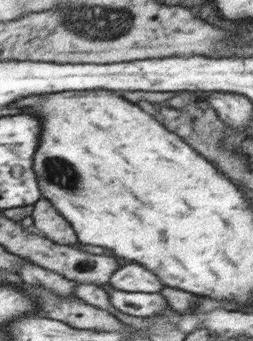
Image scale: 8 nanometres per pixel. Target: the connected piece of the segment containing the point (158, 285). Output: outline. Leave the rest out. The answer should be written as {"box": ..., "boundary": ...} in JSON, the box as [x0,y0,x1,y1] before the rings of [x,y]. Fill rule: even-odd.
{"box":[108,262,165,293],"boundary":[[[132,262],[120,266],[111,275],[108,287],[130,293],[158,293],[165,288],[165,283],[149,269]]]}

